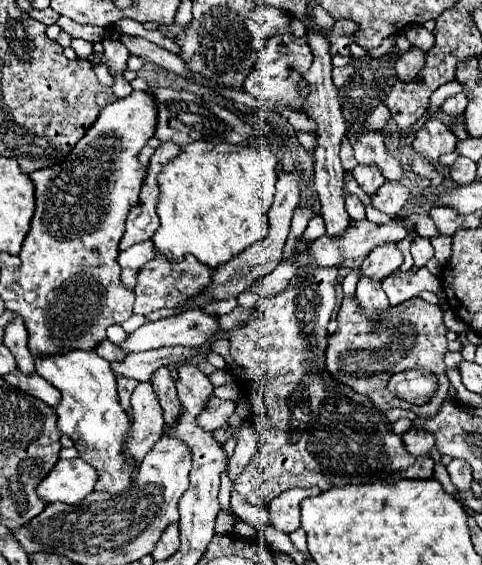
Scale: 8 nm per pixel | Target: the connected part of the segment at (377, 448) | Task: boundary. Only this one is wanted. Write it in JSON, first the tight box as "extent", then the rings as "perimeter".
{"extent":[230,273,430,505],"perimeter":[[[322,273],[322,277],[296,277],[296,281],[292,285],[288,285],[288,289],[284,289],[284,293],[280,293],[280,297],[268,297],[268,301],[260,301],[258,303],[258,307],[262,309],[260,319],[256,319],[256,321],[252,321],[252,323],[232,331],[232,337],[230,337],[230,357],[232,357],[234,365],[240,367],[240,369],[236,369],[236,373],[238,373],[238,379],[240,379],[242,387],[244,387],[244,391],[250,397],[254,397],[254,399],[250,399],[252,413],[258,417],[258,419],[254,419],[254,427],[266,439],[264,447],[260,447],[256,451],[256,455],[244,467],[244,471],[232,481],[232,489],[230,489],[230,491],[240,493],[246,499],[246,503],[250,503],[250,505],[268,505],[268,501],[272,501],[274,497],[278,497],[282,491],[286,491],[290,487],[318,487],[318,489],[324,491],[324,489],[330,489],[332,485],[368,483],[368,481],[376,481],[378,477],[414,477],[414,479],[418,477],[418,479],[424,479],[424,459],[430,459],[430,457],[412,457],[412,455],[408,455],[406,449],[404,449],[402,439],[392,431],[390,421],[384,417],[382,411],[378,411],[374,407],[370,397],[360,395],[352,387],[336,381],[330,375],[330,371],[326,369],[326,347],[328,347],[326,325],[328,325],[328,321],[332,317],[332,311],[334,311],[334,305],[336,305],[334,279],[336,279],[336,273]]]}

